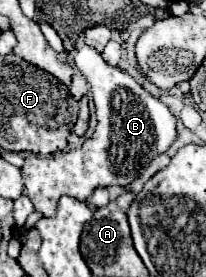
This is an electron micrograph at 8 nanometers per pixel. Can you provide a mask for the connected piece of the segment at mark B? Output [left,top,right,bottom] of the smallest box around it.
[22,45,176,217]

